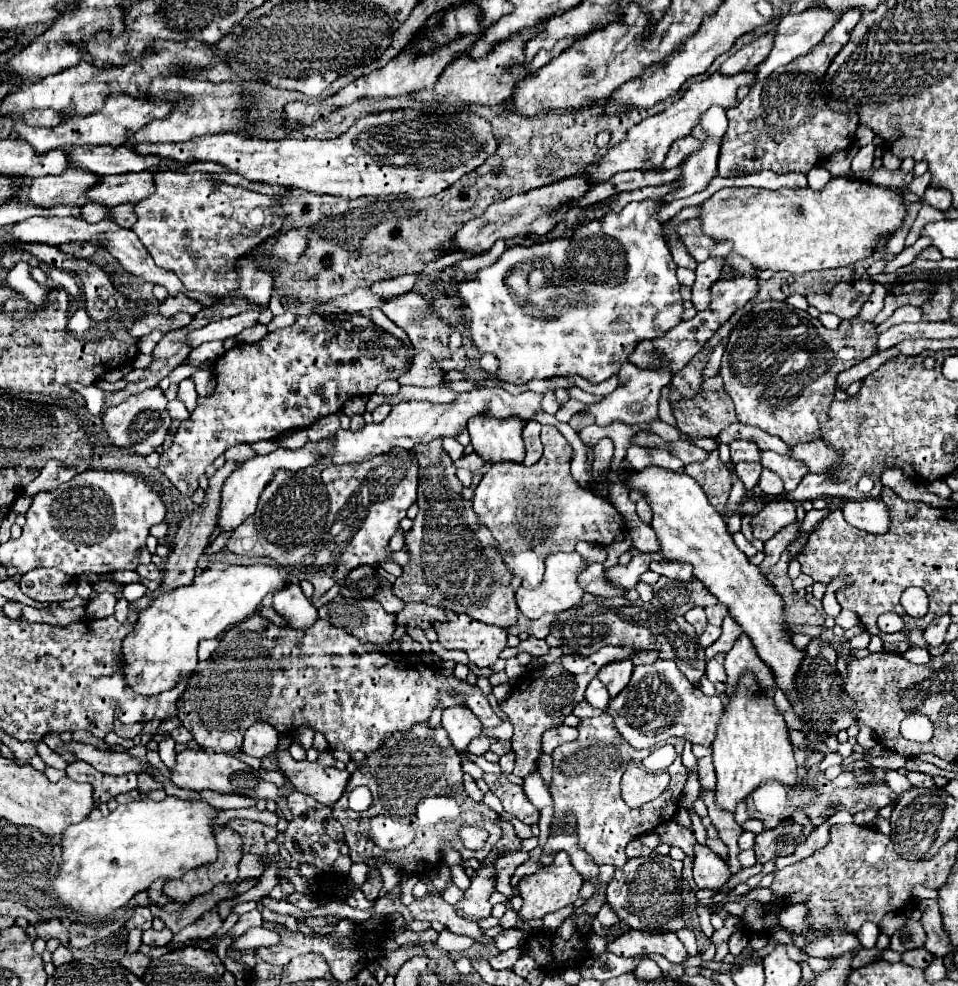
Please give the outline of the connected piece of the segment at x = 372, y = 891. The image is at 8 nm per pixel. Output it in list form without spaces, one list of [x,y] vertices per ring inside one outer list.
[[[371,869],[369,871],[369,879],[363,883],[363,893],[365,893],[365,897],[369,899],[369,901],[375,901],[377,897],[379,897],[379,891],[381,891],[381,887],[383,887],[383,883],[381,883],[381,875],[379,875],[379,871],[377,869]]]

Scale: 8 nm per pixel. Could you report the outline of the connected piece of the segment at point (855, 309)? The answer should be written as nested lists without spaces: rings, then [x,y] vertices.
[[[861,279],[853,283],[837,283],[829,293],[825,295],[807,295],[809,305],[817,307],[819,311],[833,313],[841,319],[853,319],[859,315],[863,303],[869,299],[873,291],[871,279]]]

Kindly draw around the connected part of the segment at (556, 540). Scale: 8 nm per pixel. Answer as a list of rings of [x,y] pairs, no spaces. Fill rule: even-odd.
[[[543,425],[541,443],[545,451],[535,465],[495,463],[483,475],[473,495],[477,517],[489,527],[503,555],[503,563],[515,577],[521,577],[521,587],[525,589],[535,589],[541,583],[545,559],[551,553],[575,551],[579,541],[609,545],[625,531],[625,523],[617,509],[589,489],[581,489],[571,477],[569,461],[573,449],[553,425]]]

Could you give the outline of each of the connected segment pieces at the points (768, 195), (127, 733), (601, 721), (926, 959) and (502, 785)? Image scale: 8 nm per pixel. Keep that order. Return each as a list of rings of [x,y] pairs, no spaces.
[[[847,177],[831,179],[823,191],[813,189],[755,189],[755,187],[731,187],[713,193],[705,203],[699,205],[701,231],[721,241],[731,241],[735,255],[751,261],[757,271],[787,271],[787,273],[809,273],[837,269],[853,265],[865,259],[877,243],[879,235],[891,235],[907,213],[905,201],[899,193],[887,187],[871,187],[871,183],[851,181]]]
[[[117,718],[114,721],[114,732],[120,737],[135,737],[143,729],[143,723],[123,724]]]
[[[601,713],[599,717],[593,719],[581,719],[577,725],[579,735],[577,739],[559,745],[551,757],[553,757],[553,779],[551,779],[551,797],[555,799],[553,803],[553,821],[551,829],[561,831],[565,829],[567,817],[575,815],[577,823],[577,837],[579,837],[579,847],[587,851],[597,865],[613,865],[613,867],[623,867],[627,861],[625,855],[625,845],[635,839],[641,833],[653,831],[661,823],[667,823],[675,815],[679,795],[683,791],[683,785],[687,781],[687,769],[681,763],[681,751],[683,751],[683,739],[675,739],[675,749],[677,749],[677,761],[671,765],[671,781],[663,795],[657,799],[641,805],[641,807],[629,807],[623,797],[621,797],[621,775],[627,767],[629,757],[635,762],[642,762],[658,746],[663,746],[664,742],[657,743],[651,749],[636,750],[617,731],[613,717],[607,713]]]
[[[925,949],[905,951],[905,953],[903,953],[903,957],[901,957],[901,963],[911,965],[911,967],[921,967],[921,969],[925,969],[931,961],[933,961],[933,957],[931,957]]]
[[[485,773],[483,781],[487,783],[489,791],[501,799],[501,805],[507,813],[521,819],[527,825],[533,825],[539,821],[539,809],[529,803],[523,789],[515,783],[511,783],[505,775],[491,775]]]

